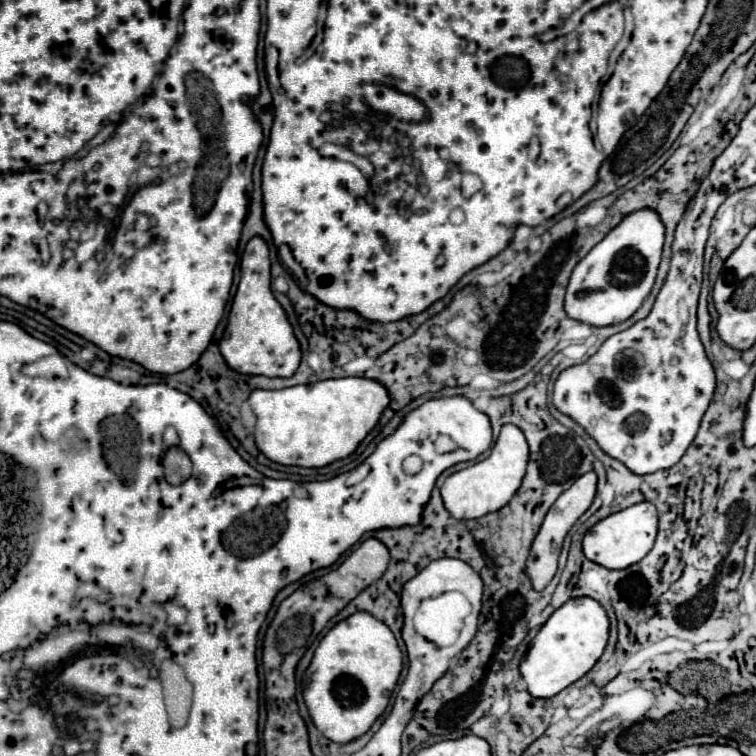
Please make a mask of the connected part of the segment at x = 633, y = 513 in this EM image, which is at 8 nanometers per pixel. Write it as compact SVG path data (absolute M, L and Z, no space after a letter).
M643 501L623 511L617 511L601 519L597 525L593 525L591 531L587 531L583 537L583 551L587 559L607 569L627 569L637 561L641 561L651 551L655 535L657 535L657 509L653 503Z

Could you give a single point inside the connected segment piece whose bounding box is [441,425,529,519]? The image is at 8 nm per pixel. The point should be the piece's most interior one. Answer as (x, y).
(485, 487)

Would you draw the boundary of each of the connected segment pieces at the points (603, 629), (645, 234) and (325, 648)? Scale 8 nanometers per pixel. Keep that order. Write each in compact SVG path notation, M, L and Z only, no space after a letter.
M589 597L569 599L569 603L565 603L565 607L559 607L539 629L525 659L521 661L521 677L527 683L527 691L533 697L555 697L565 687L581 679L587 671L591 671L591 667L603 655L607 639L609 617L601 603Z
M649 209L633 211L611 229L573 269L565 295L565 313L587 325L613 325L629 319L649 295L665 241L665 225Z
M363 611L339 621L321 639L303 677L303 698L315 727L335 743L349 743L365 735L389 705L401 669L401 649L383 621Z

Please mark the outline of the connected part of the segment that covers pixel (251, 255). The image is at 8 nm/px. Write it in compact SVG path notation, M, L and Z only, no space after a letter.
M253 237L241 257L241 281L233 297L223 339L219 341L219 351L233 371L241 371L245 375L291 377L299 367L301 351L283 307L271 293L269 271L269 249L261 237Z

